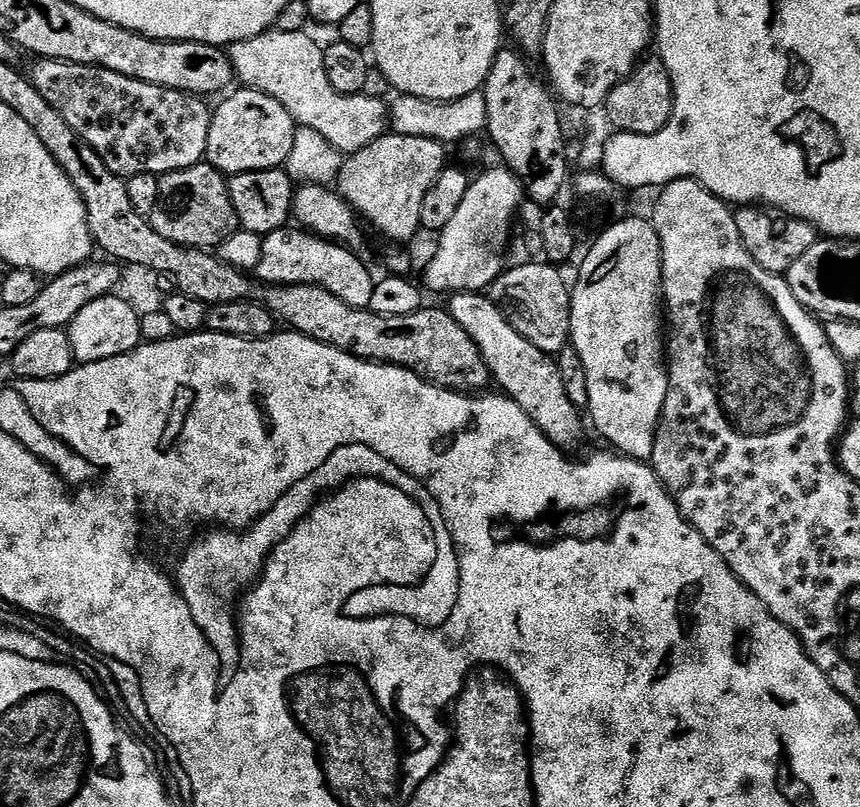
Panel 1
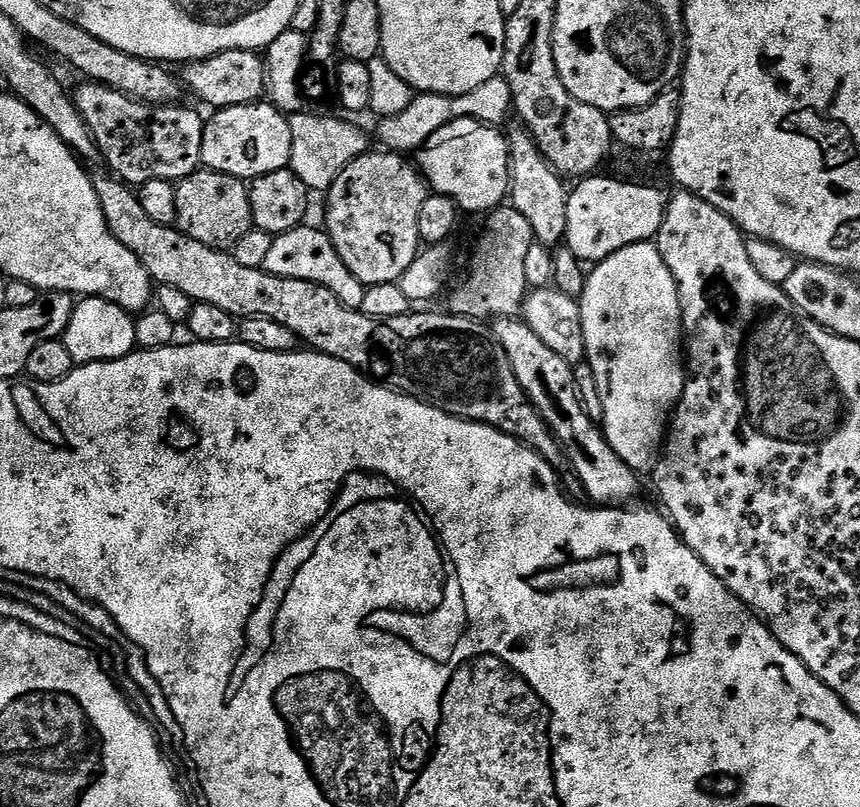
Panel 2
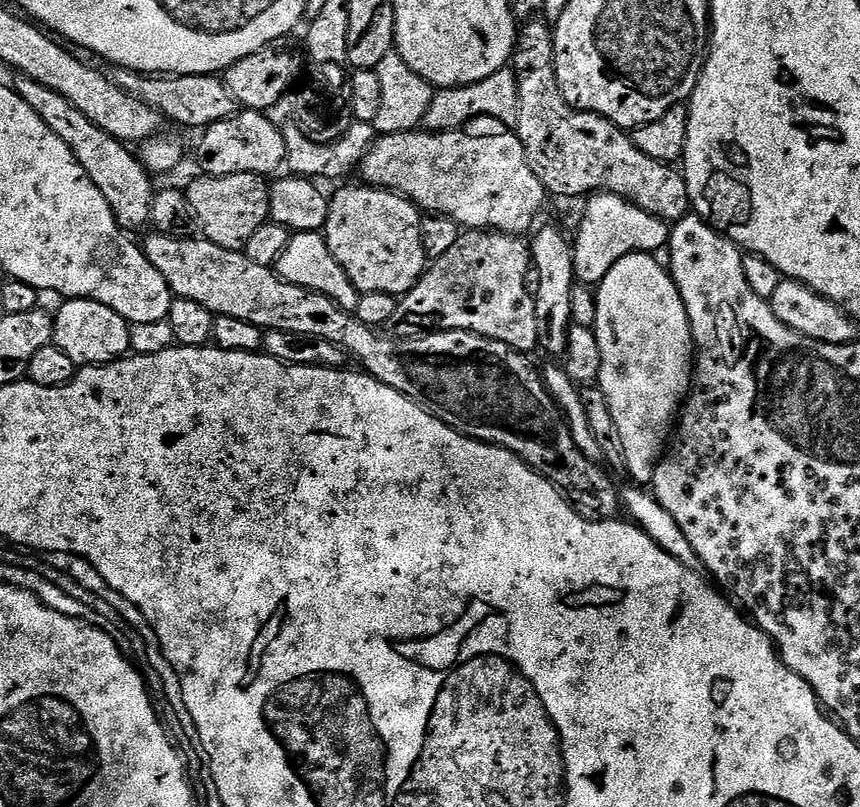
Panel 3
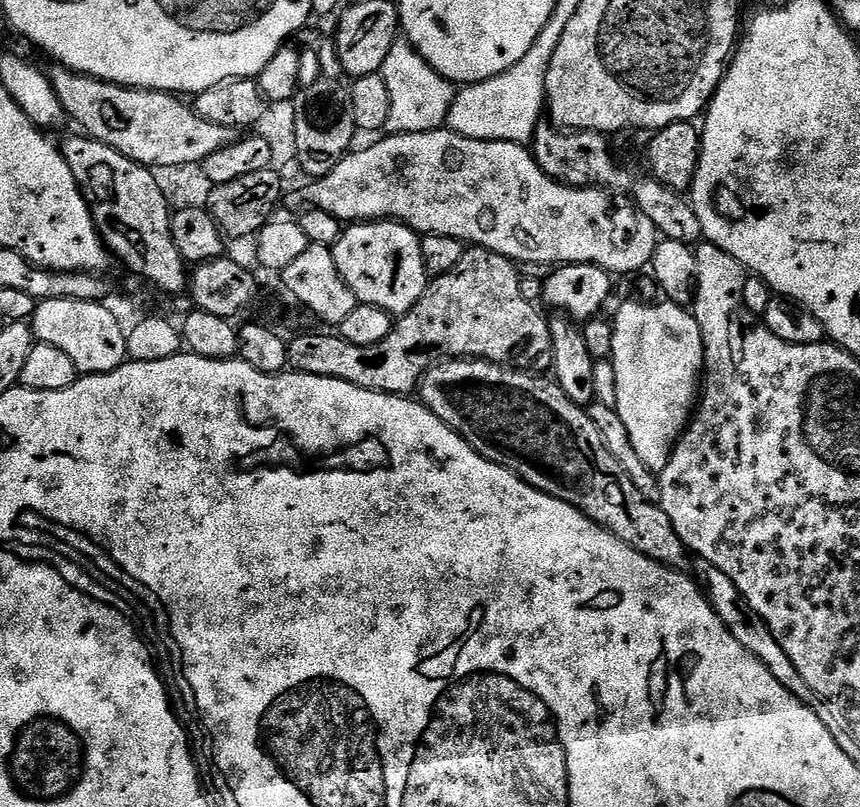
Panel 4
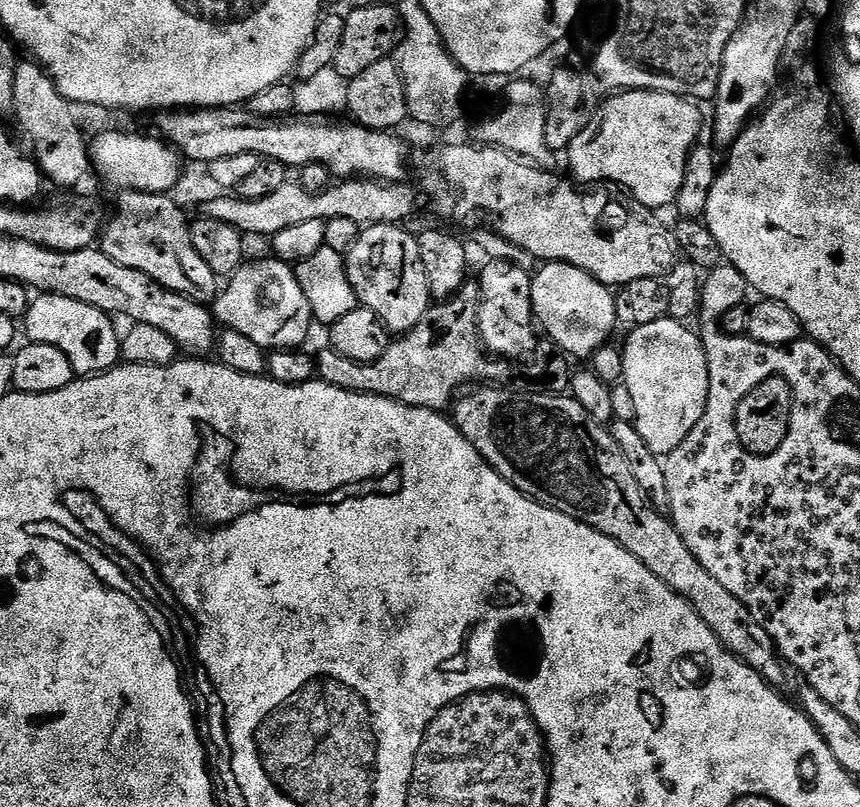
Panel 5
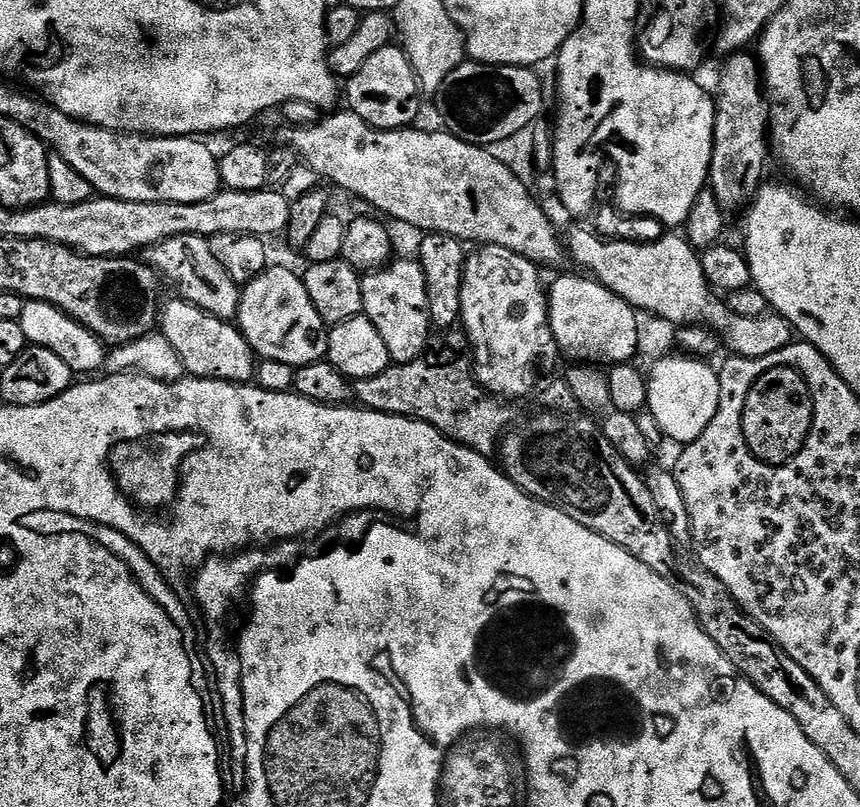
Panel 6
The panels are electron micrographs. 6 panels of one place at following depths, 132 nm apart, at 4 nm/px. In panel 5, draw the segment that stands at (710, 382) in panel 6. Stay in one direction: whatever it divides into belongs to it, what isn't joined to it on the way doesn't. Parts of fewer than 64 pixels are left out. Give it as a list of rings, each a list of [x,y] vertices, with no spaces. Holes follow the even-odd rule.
[[[665,318],[650,322],[649,325],[633,327],[628,332],[628,341],[622,344],[624,353],[624,378],[622,383],[630,390],[630,398],[634,398],[634,414],[636,415],[636,429],[642,434],[642,442],[650,446],[650,450],[661,458],[671,457],[682,442],[698,426],[702,414],[706,410],[708,401],[708,367],[704,344],[695,331],[688,329],[687,323]]]

